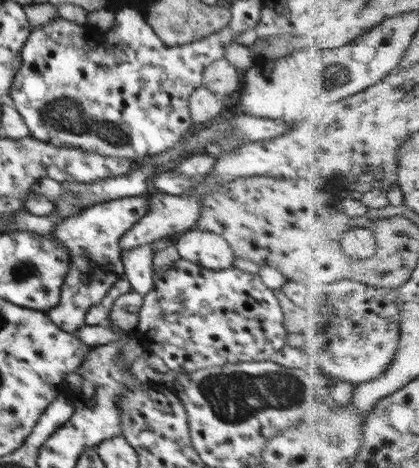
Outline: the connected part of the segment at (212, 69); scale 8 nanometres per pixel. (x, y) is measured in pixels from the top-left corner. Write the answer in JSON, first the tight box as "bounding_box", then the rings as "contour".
{"bounding_box":[202,57,243,98],"contour":[[[225,57],[214,60],[204,70],[202,86],[221,98],[226,98],[236,89],[241,90],[243,84],[243,72],[226,61]]]}

